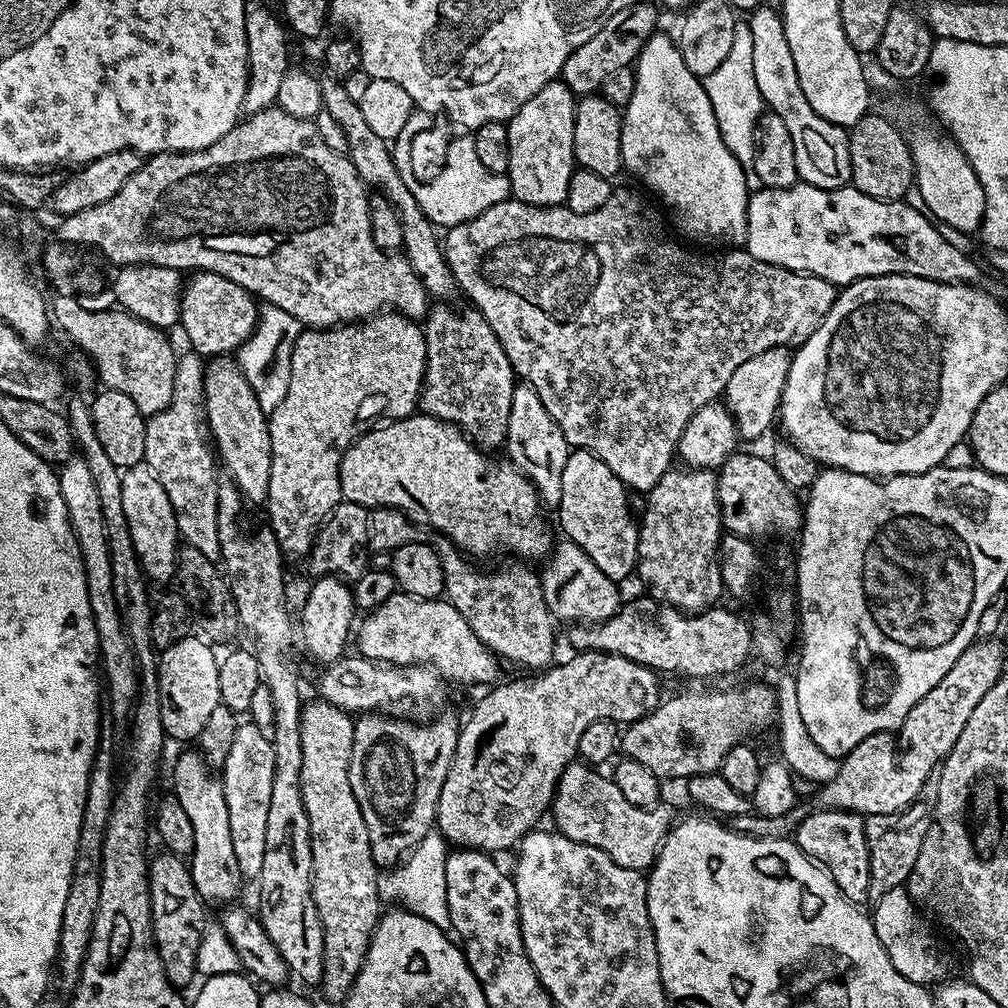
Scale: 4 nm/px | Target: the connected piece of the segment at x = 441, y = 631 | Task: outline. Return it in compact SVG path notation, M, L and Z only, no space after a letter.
M397 590L365 616L368 617L361 624L359 621L354 636L354 644L356 640L360 647L357 648L359 655L387 664L422 664L436 669L448 682L457 680L460 684L483 686L497 683L496 653L478 638L478 634L474 634L474 630L470 630L470 622L466 622L447 599L423 600Z

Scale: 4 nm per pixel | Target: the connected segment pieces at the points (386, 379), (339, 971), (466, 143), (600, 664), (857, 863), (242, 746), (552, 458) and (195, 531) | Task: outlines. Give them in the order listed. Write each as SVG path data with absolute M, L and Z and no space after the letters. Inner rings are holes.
M385 310L377 315L369 316L355 324L341 324L334 328L308 328L300 333L294 342L293 356L290 358L290 386L287 387L286 396L279 402L277 408L268 417L268 429L270 430L270 446L272 447L272 461L270 462L270 484L268 486L267 527L271 528L276 536L280 548L285 557L307 557L312 550L312 544L316 541L316 533L320 531L320 525L327 520L328 516L341 503L340 491L340 463L344 457L344 450L352 445L353 440L362 433L367 432L369 427L377 422L391 420L404 420L407 416L417 411L420 402L420 389L424 387L424 371L426 370L426 338L424 329L417 321L401 312Z
M315 698L308 700L302 710L300 726L302 728L302 802L306 806L306 818L310 818L310 842L312 843L312 893L314 894L314 906L318 906L318 918L322 922L322 934L324 935L324 965L322 966L322 978L319 991L324 991L328 1000L343 1002L348 997L349 990L354 986L354 978L364 965L364 959L368 953L368 947L372 941L372 935L376 933L376 924L382 915L382 901L380 899L380 881L378 879L378 865L370 850L370 834L366 834L366 822L362 818L362 810L358 806L358 798L354 798L354 790L350 790L350 754L354 750L354 720L349 713L332 704L329 700Z
M468 134L462 135L462 143L456 144L456 148L452 148L452 156L448 156L448 176L444 185L434 192L422 190L424 212L431 218L433 224L437 226L451 226L472 220L478 214L482 214L482 210L490 210L490 206L509 199L509 196L510 189L507 175L491 173L485 166L482 166L481 159L475 154L475 142L473 137Z
M576 652L565 664L558 664L541 671L539 674L529 675L532 676L529 680L512 680L509 684L500 682L489 687L485 691L488 693L473 706L468 721L465 719L461 723L458 746L454 750L454 758L450 770L446 774L446 782L442 782L442 794L438 798L438 810L436 811L435 827L449 845L455 846L457 849L475 848L478 852L489 854L497 854L496 852L510 847L511 844L512 847L519 845L521 838L539 825L536 823L539 822L540 815L543 812L545 815L549 811L552 798L556 795L556 784L560 781L560 776L568 769L568 765L577 759L578 738L582 738L586 726L590 726L590 722L598 722L599 720L613 720L615 724L627 726L634 723L635 720L647 716L662 702L662 695L660 696L661 677L651 668L642 666L638 662L630 662L630 658L622 658L618 654L610 654L609 652Z
M829 808L815 811L810 813L797 828L795 825L796 845L828 873L829 878L851 904L863 905L868 900L870 890L869 829L864 828L865 817L859 816L856 812L839 812Z
M251 722L241 723L238 734L234 734L234 742L230 746L230 754L226 754L226 762L222 769L226 806L230 810L230 838L234 842L234 855L238 858L238 870L246 878L259 877L262 870L262 858L266 854L266 817L270 810L270 790L274 787L274 750L271 739L258 730Z
M523 382L517 383L514 398L510 402L507 448L507 459L535 486L541 501L547 507L549 504L552 510L559 509L562 498L562 470L566 470L570 446L562 430L558 430L558 422L554 422L554 418L550 418L550 413L546 411L546 406L542 406L542 398L538 398L534 389Z
M192 350L177 359L174 398L170 398L170 406L146 420L144 463L154 470L158 482L162 482L162 490L166 490L166 498L170 498L181 541L216 562L220 559L216 485L218 464L206 439L204 366L205 361Z

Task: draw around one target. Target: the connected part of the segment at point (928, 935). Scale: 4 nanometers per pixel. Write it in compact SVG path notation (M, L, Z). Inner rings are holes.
M907 887L889 890L883 898L874 902L873 908L876 909L871 909L870 912L872 925L878 934L878 942L882 942L890 962L894 962L894 970L898 970L898 974L915 984L939 985L949 975L948 964L944 961L944 952L940 949L935 934L932 933L933 925L908 896Z

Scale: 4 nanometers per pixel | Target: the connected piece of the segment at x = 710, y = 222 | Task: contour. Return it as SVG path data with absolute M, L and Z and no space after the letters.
M654 34L644 43L639 56L634 61L636 74L636 85L633 94L627 105L622 108L622 158L624 159L623 167L629 168L646 187L652 192L657 192L662 199L668 203L668 208L672 211L672 216L676 219L676 224L692 240L709 240L712 244L724 244L720 246L740 246L747 241L746 234L746 214L748 213L748 198L750 187L748 188L749 173L740 165L738 158L722 142L722 130L718 126L718 118L714 118L714 106L710 106L710 98L706 94L701 77L696 76L690 70L686 70L686 62L682 58L677 41L668 36Z

